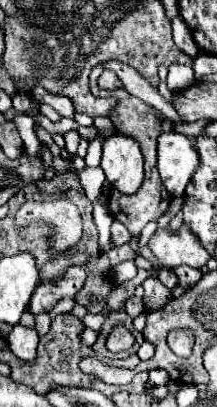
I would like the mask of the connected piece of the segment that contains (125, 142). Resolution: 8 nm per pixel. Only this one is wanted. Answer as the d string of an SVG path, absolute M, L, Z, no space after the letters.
M113 134L103 140L101 168L111 186L123 194L133 194L143 182L143 154L135 138Z

